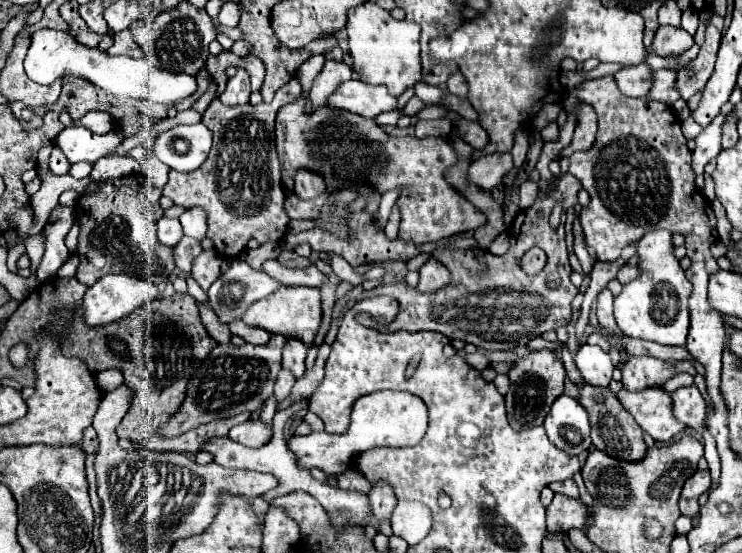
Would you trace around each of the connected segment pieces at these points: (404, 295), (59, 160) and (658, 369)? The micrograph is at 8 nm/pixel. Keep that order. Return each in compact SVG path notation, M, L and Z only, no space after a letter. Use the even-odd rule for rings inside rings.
M562 176L558 188L546 196L542 196L534 206L528 210L520 210L512 224L514 232L510 250L502 256L494 256L488 250L460 250L460 248L438 248L434 250L432 258L436 258L450 270L452 282L450 286L428 294L428 306L424 304L424 294L418 294L414 288L406 288L404 282L382 286L372 290L372 296L392 296L400 302L400 312L390 322L390 332L396 330L434 330L448 338L466 340L484 350L508 350L512 346L528 344L532 338L540 336L546 330L556 330L566 326L572 310L570 302L578 294L578 288L570 282L570 264L564 240L562 224L554 230L550 228L550 212L554 204L562 204L566 210L576 202L576 194L580 190L580 182L574 176ZM538 246L546 252L548 262L544 270L536 276L528 276L520 270L518 258L532 248ZM478 270L488 270L490 276L476 276ZM528 308L528 310L524 310Z
M54 148L52 156L50 156L50 170L54 174L68 174L68 168L70 168L70 162L64 156L60 156L58 148Z
M630 356L626 362L618 362L618 368L622 372L622 384L630 390L642 390L646 386L664 384L678 372L688 372L692 376L696 374L696 368L686 360L666 364L664 360L652 356Z

